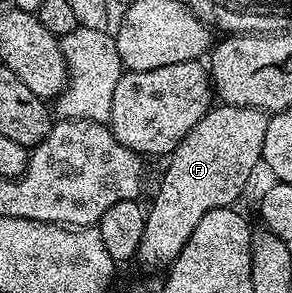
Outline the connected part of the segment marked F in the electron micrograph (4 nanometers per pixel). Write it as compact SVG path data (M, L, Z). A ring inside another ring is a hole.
M231 104L211 107L196 126L176 146L176 150L170 153L166 173L158 184L158 193L154 201L148 204L146 221L144 222L144 238L140 238L138 247L137 263L142 263L146 270L165 269L173 264L174 259L184 250L188 238L192 238L192 230L200 223L200 218L208 214L213 208L228 208L237 205L254 167L259 167L264 146L264 130L268 130L270 116L261 112L258 108L237 108Z

